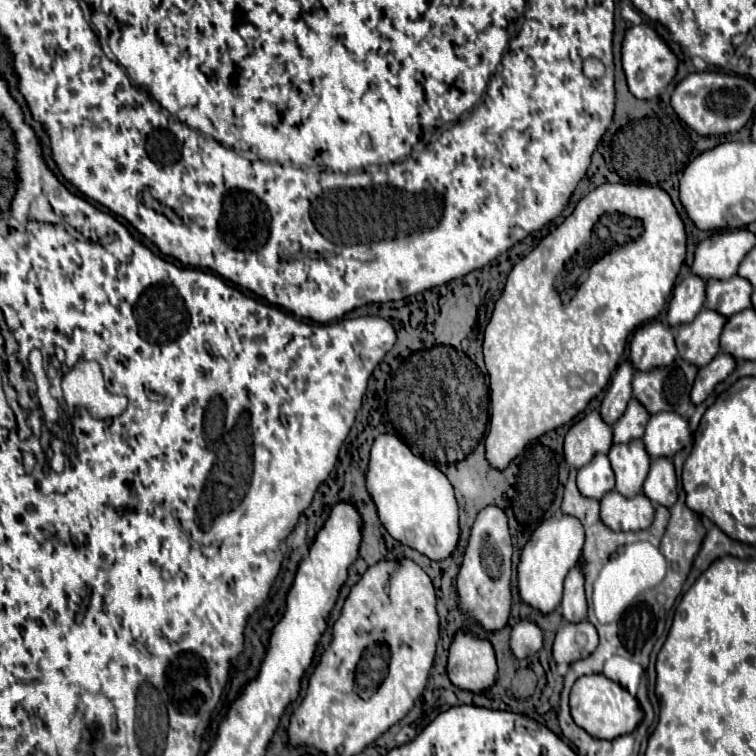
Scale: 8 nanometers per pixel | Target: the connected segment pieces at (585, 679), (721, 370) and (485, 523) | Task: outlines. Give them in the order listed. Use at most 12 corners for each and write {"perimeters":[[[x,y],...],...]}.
{"perimeters":[[[602,674],[570,692],[572,718],[594,738],[634,732],[640,702]],[[718,352],[700,368],[692,388],[692,402],[704,402],[716,384],[736,368],[728,352]],[[478,512],[456,582],[488,632],[512,606],[508,516]]]}

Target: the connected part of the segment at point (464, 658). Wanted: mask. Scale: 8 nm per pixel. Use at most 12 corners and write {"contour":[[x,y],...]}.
{"contour":[[456,632],[448,676],[462,690],[480,692],[496,680],[490,640]]}

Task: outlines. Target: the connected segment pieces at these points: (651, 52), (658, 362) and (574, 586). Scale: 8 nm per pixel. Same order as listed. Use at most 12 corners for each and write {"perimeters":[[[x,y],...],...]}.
{"perimeters":[[[652,26],[624,36],[630,92],[656,98],[676,76],[678,56]],[[666,322],[640,326],[630,342],[636,370],[668,366],[678,356]],[[568,572],[560,610],[564,620],[586,618],[584,572]]]}

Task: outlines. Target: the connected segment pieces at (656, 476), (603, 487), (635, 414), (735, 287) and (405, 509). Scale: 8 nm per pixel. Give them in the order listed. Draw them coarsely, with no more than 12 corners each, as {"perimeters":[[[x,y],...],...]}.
{"perimeters":[[[652,460],[644,494],[662,506],[678,498],[672,460]],[[606,454],[578,470],[578,488],[596,500],[614,490]],[[632,398],[614,424],[614,442],[644,436],[648,410]],[[742,276],[706,282],[706,306],[732,316],[752,308]],[[398,436],[374,440],[366,486],[392,538],[456,552],[454,488]]]}

